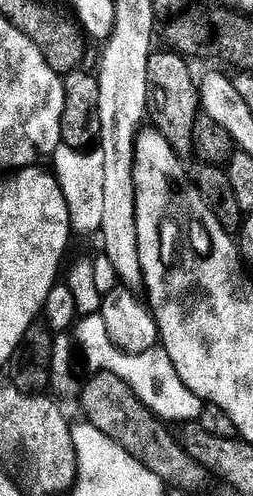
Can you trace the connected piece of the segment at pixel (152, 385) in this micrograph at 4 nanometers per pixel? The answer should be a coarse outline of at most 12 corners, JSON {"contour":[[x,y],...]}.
{"contour":[[100,314],[77,344],[94,373],[115,374],[161,420],[200,421],[206,401],[164,348],[117,348]]}

